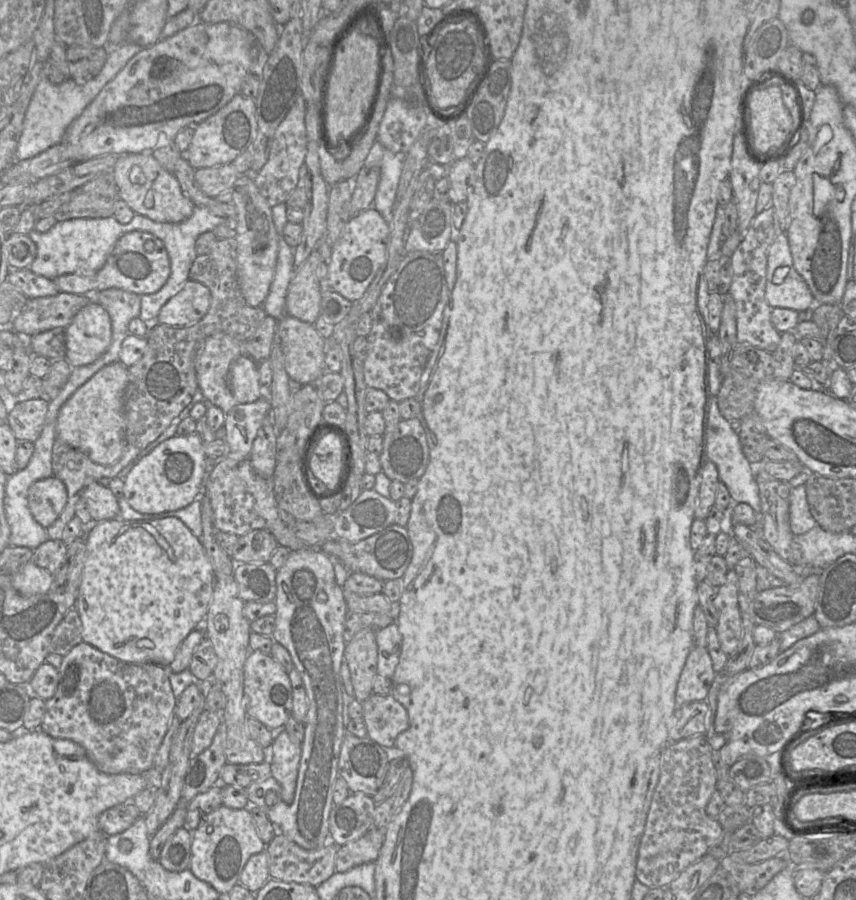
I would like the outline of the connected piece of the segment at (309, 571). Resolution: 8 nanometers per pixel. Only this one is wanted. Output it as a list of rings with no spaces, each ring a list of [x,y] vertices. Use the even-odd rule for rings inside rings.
[[[320,549],[292,551],[277,571],[275,603],[275,629],[271,636],[288,650],[302,677],[308,699],[305,734],[293,801],[279,800],[273,806],[267,805],[265,798],[270,790],[281,793],[280,784],[272,776],[247,786],[247,796],[250,804],[266,813],[277,832],[300,847],[312,850],[332,842],[329,816],[334,805],[334,784],[339,776],[340,749],[346,734],[340,670],[346,646],[343,630],[348,608],[344,591],[335,579],[333,558]]]

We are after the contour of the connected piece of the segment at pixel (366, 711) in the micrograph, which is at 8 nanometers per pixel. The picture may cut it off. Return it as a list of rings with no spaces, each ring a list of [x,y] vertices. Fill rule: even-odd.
[[[372,693],[362,706],[368,737],[384,748],[393,747],[397,736],[409,727],[406,708],[391,694]]]

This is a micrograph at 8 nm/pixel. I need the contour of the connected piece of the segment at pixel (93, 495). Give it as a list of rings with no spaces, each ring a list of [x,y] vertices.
[[[98,482],[88,485],[81,493],[93,520],[102,522],[115,519],[120,511],[118,499],[112,491]]]

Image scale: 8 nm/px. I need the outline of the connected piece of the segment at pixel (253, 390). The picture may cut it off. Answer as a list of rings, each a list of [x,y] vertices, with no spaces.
[[[242,355],[230,364],[227,383],[238,404],[251,403],[263,396],[258,363],[248,355]]]

